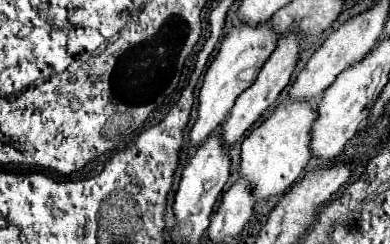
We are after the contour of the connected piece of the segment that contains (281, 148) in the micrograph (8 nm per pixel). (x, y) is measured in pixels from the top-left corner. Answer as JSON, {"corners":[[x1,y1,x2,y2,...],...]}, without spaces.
{"corners":[[284,101,258,129,254,129,244,141,240,151,240,177,250,185,256,201,282,195,302,175,308,157,308,125,312,125,312,113,316,105,292,105]]}

